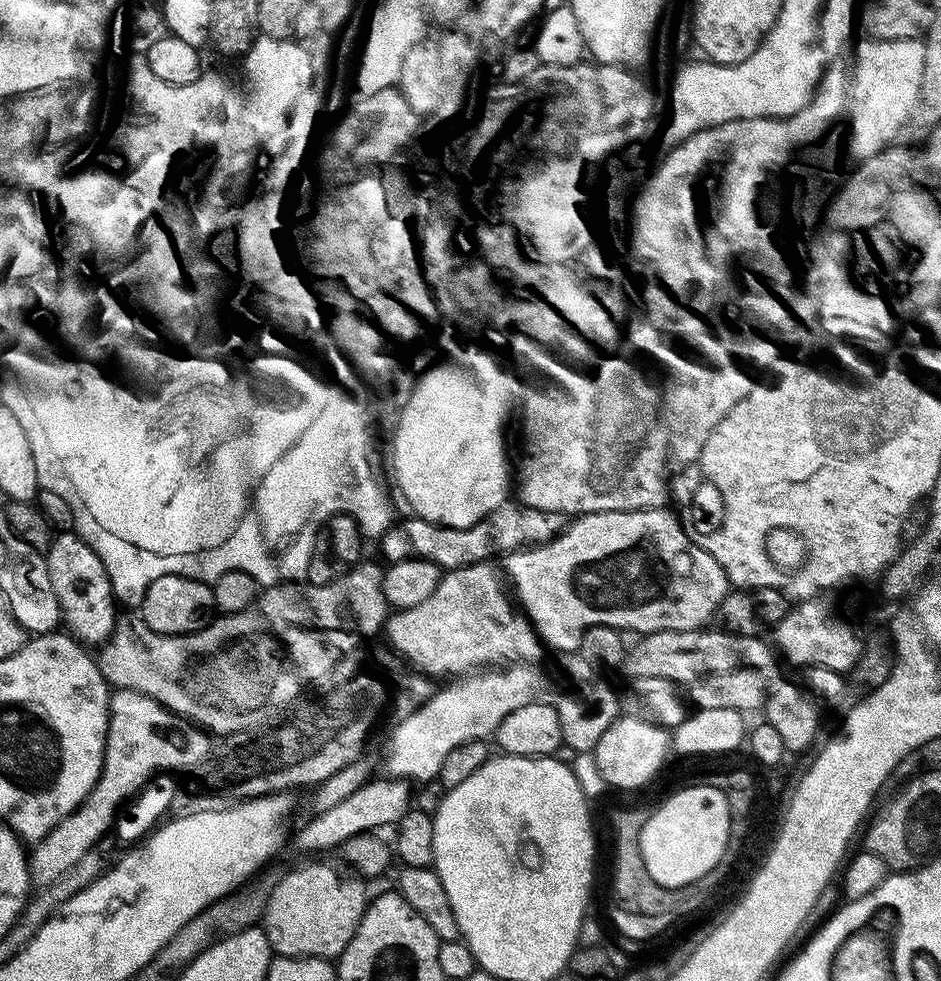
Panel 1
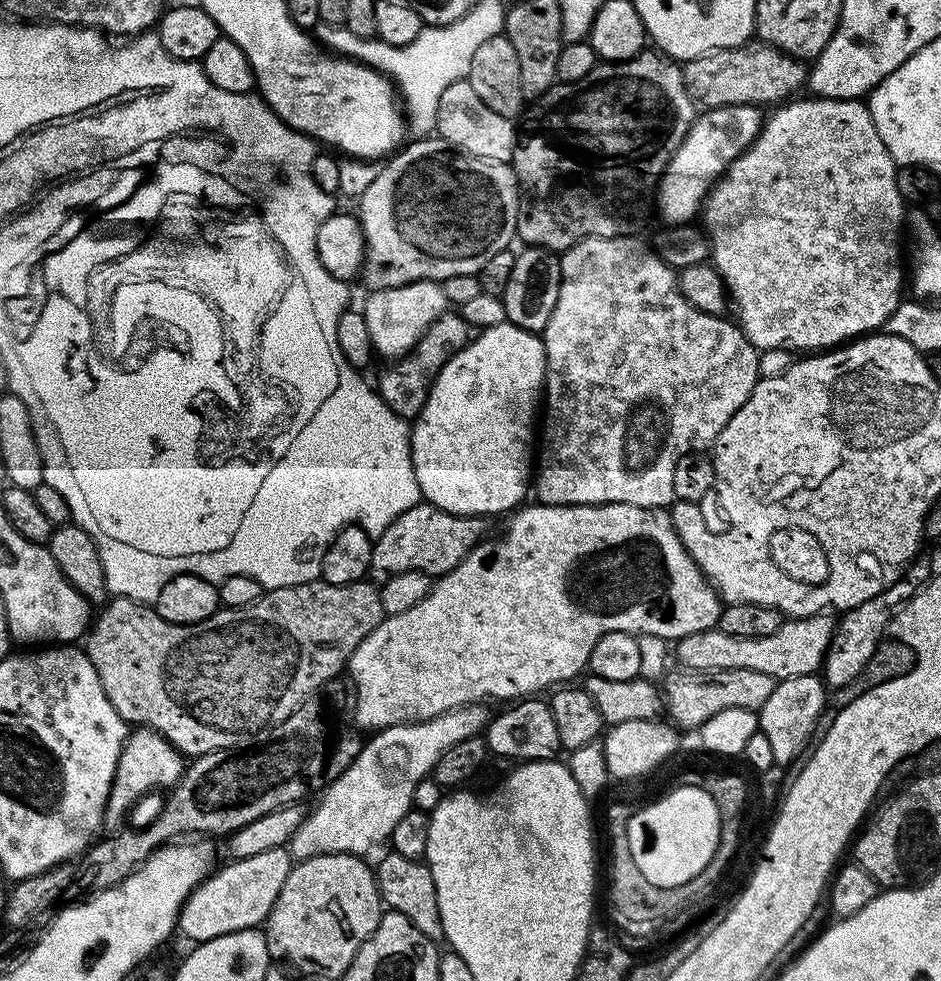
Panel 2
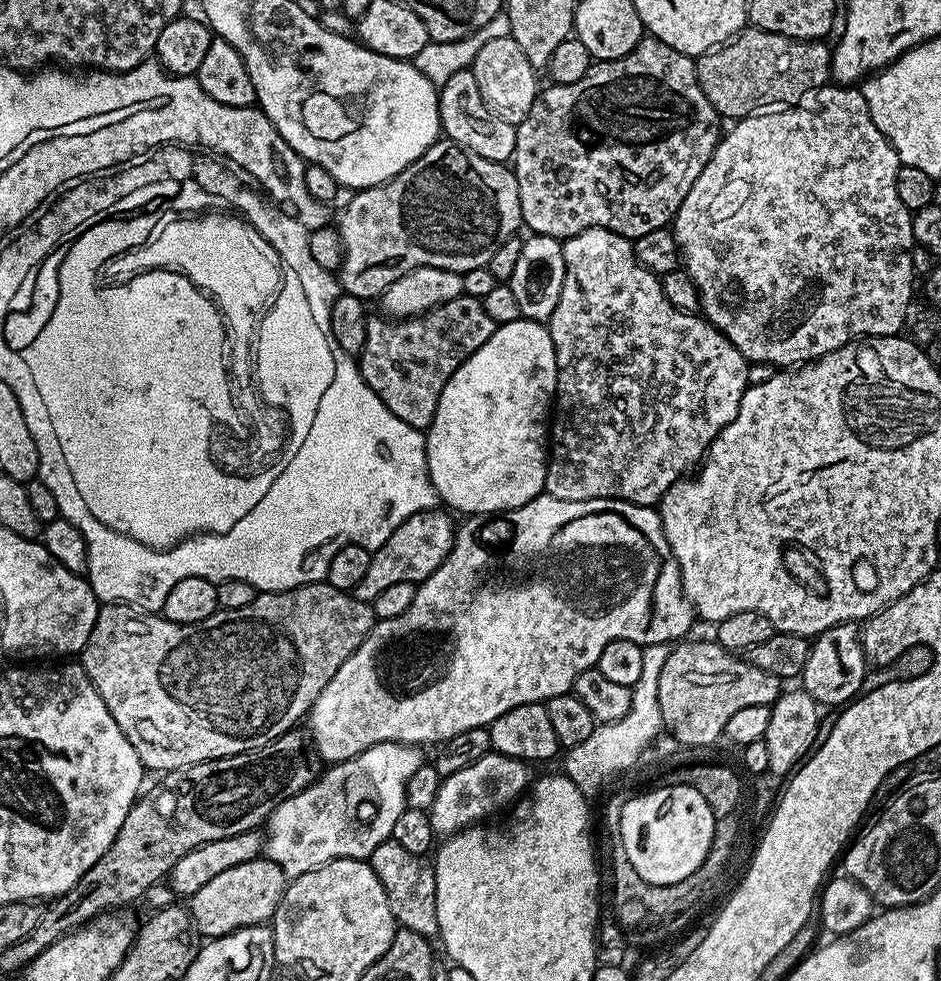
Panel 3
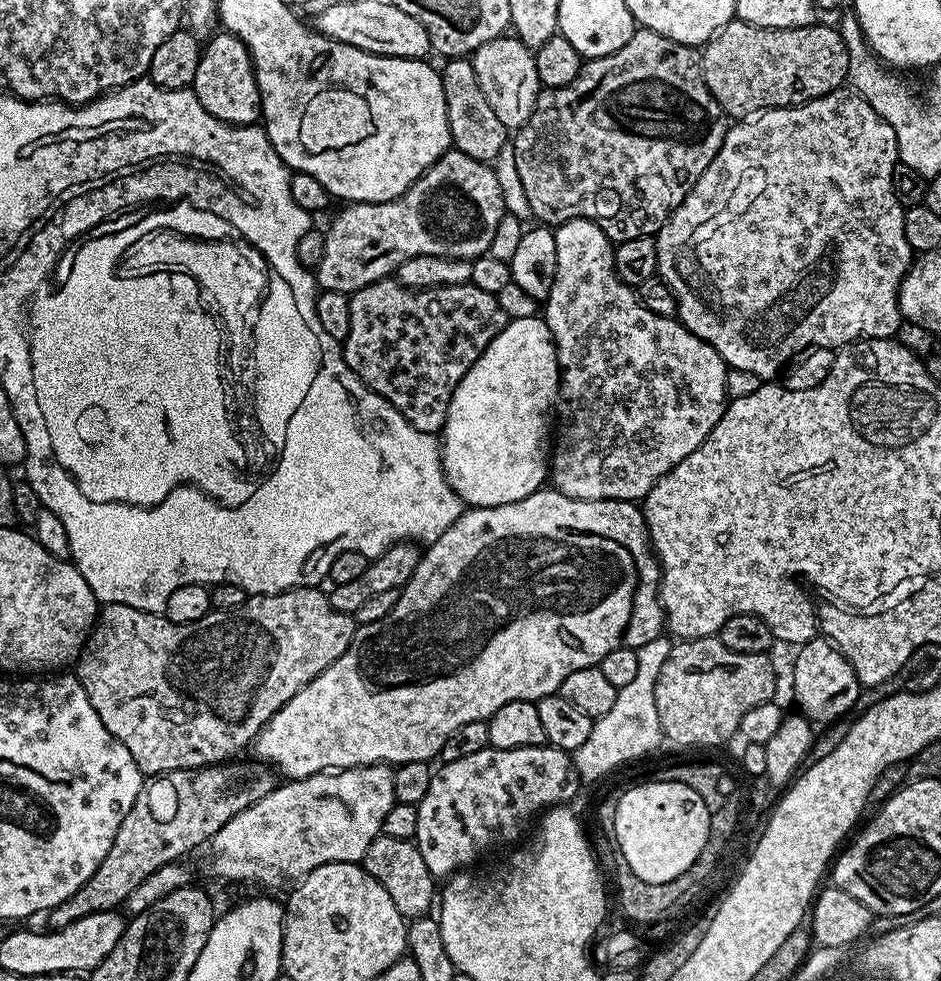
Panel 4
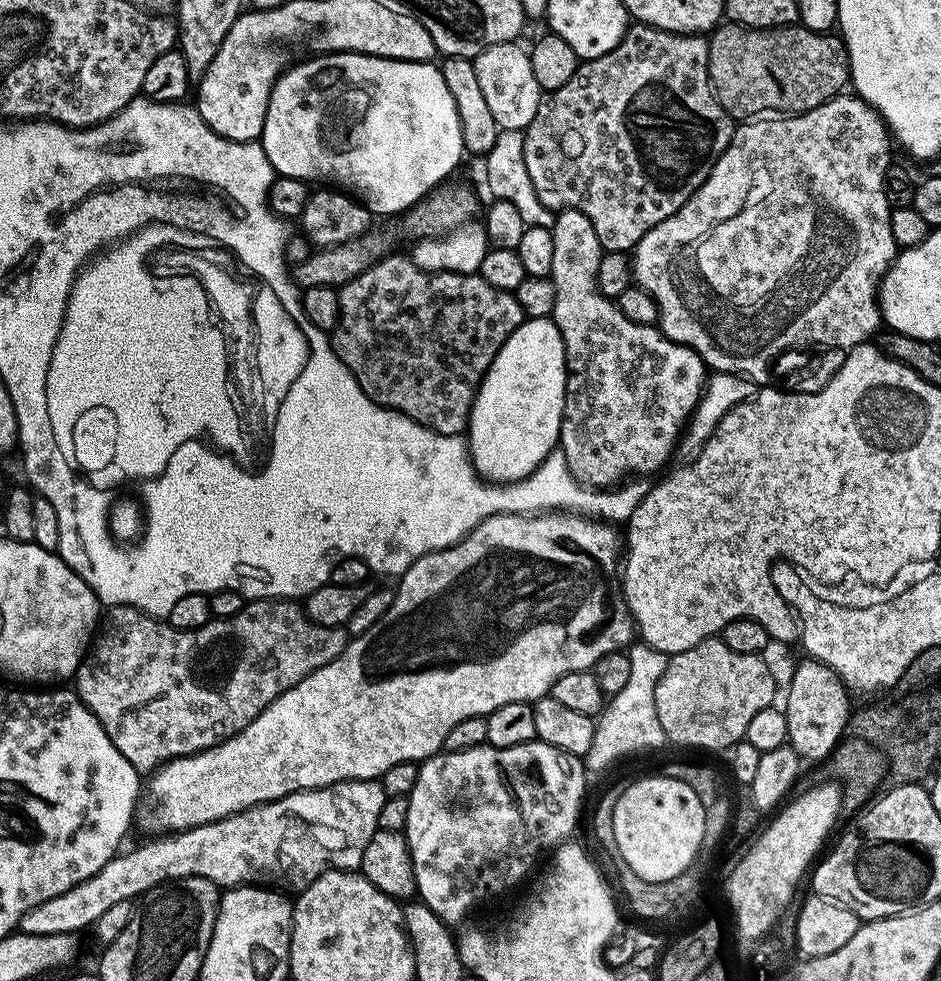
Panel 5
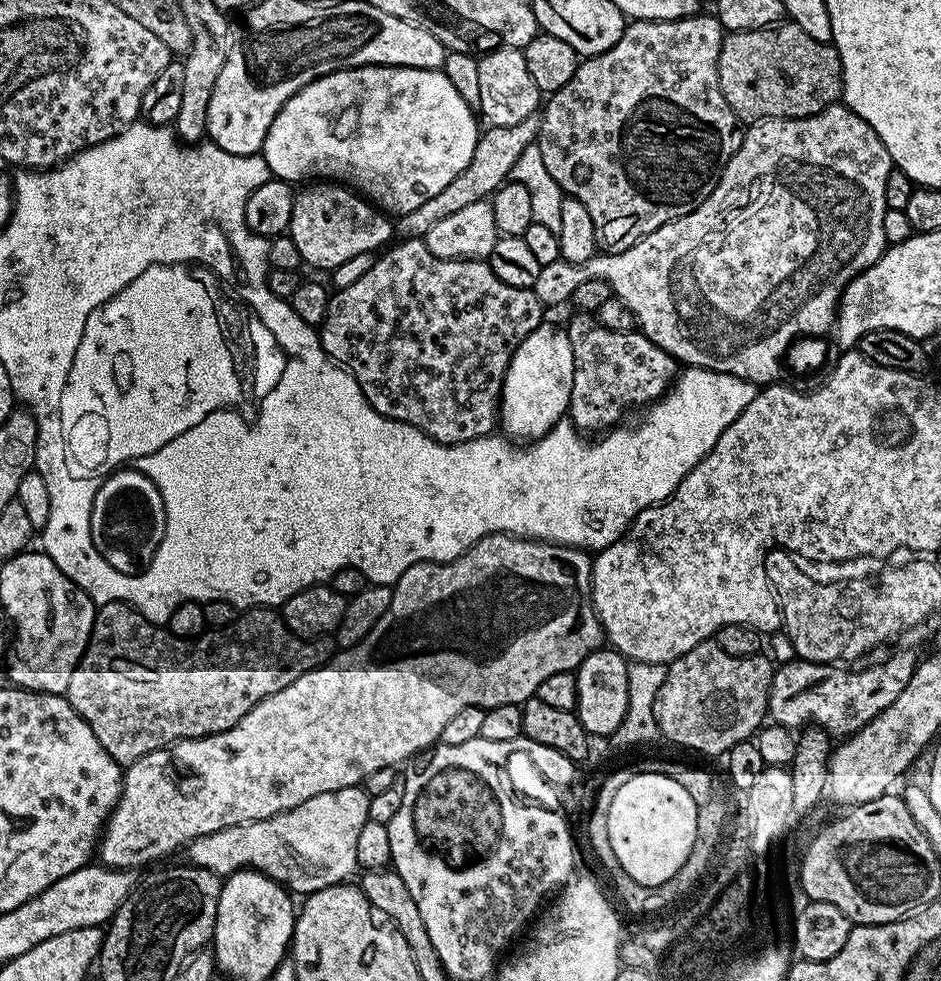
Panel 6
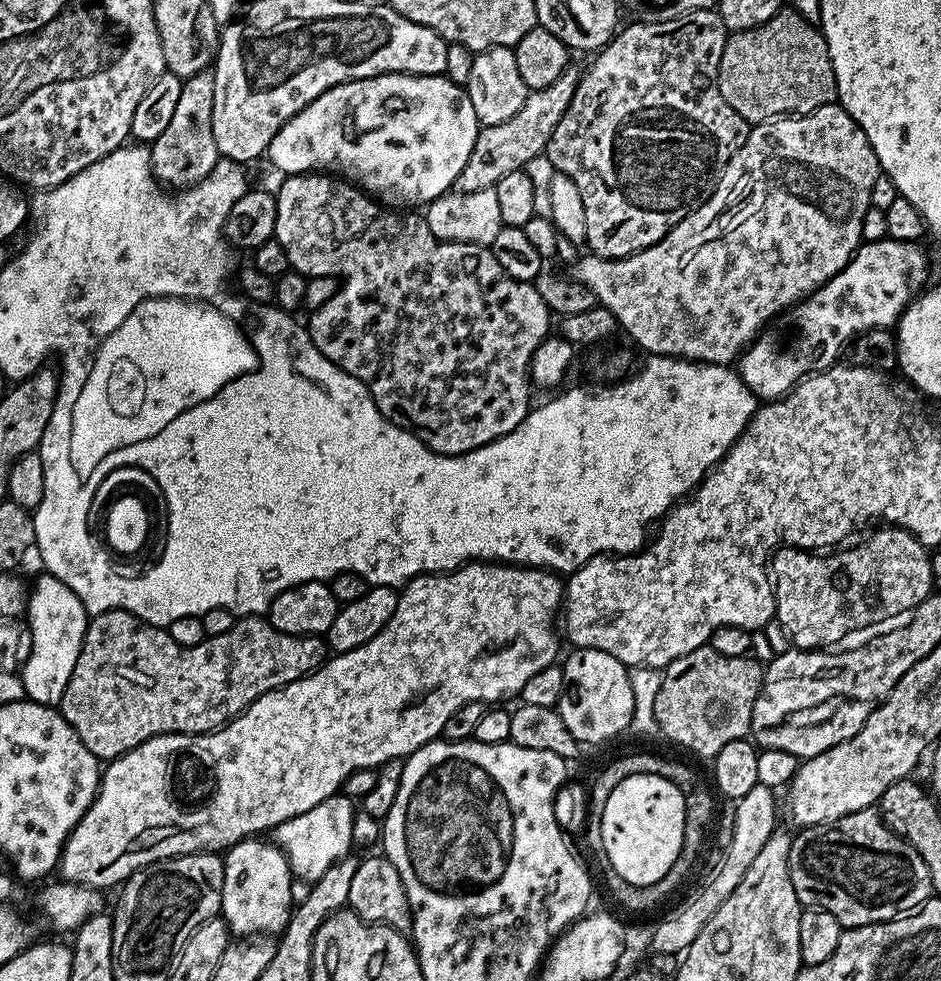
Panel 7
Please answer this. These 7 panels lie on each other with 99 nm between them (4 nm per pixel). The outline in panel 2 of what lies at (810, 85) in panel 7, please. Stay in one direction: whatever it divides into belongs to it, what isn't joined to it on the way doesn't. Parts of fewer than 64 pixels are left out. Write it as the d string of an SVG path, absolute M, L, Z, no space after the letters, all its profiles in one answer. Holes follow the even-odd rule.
M763 42L740 44L737 48L720 48L717 52L685 60L682 67L688 97L705 109L776 104L787 96L795 97L795 92L806 84L806 68L801 61L778 51L773 44Z

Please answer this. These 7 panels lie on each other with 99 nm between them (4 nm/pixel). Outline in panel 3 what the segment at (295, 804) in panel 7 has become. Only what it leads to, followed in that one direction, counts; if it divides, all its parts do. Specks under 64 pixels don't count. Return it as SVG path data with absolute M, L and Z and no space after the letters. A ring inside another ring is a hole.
M547 494L535 496L517 508L495 514L472 514L456 530L456 541L442 566L434 570L430 578L421 582L414 594L414 602L406 606L406 610L398 618L377 620L370 634L338 666L338 674L326 682L326 690L318 694L312 704L312 711L306 717L306 724L312 727L310 740L314 751L321 761L339 762L354 758L359 752L365 752L370 746L382 742L395 744L439 745L445 740L454 738L454 734L462 734L462 730L488 728L506 710L514 710L514 706L547 702L555 696L566 696L573 691L578 674L588 668L595 668L598 658L602 658L602 650L610 646L610 642L629 640L645 646L649 644L667 644L680 642L689 635L694 621L692 603L684 596L684 587L680 577L680 567L666 542L664 523L660 521L659 511L647 504L632 504L628 500L563 500Z

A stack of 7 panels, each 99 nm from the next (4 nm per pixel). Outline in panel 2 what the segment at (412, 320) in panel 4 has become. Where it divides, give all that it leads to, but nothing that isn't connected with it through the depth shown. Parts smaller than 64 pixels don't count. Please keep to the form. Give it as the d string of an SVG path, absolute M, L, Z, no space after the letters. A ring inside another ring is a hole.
M449 310L439 316L405 356L393 359L389 368L381 370L380 387L378 386L381 400L395 416L401 416L405 422L415 421L426 406L426 398L442 366L446 366L446 362L450 362L450 358L461 352L472 339L474 329L466 322L466 318L460 316L459 311Z

